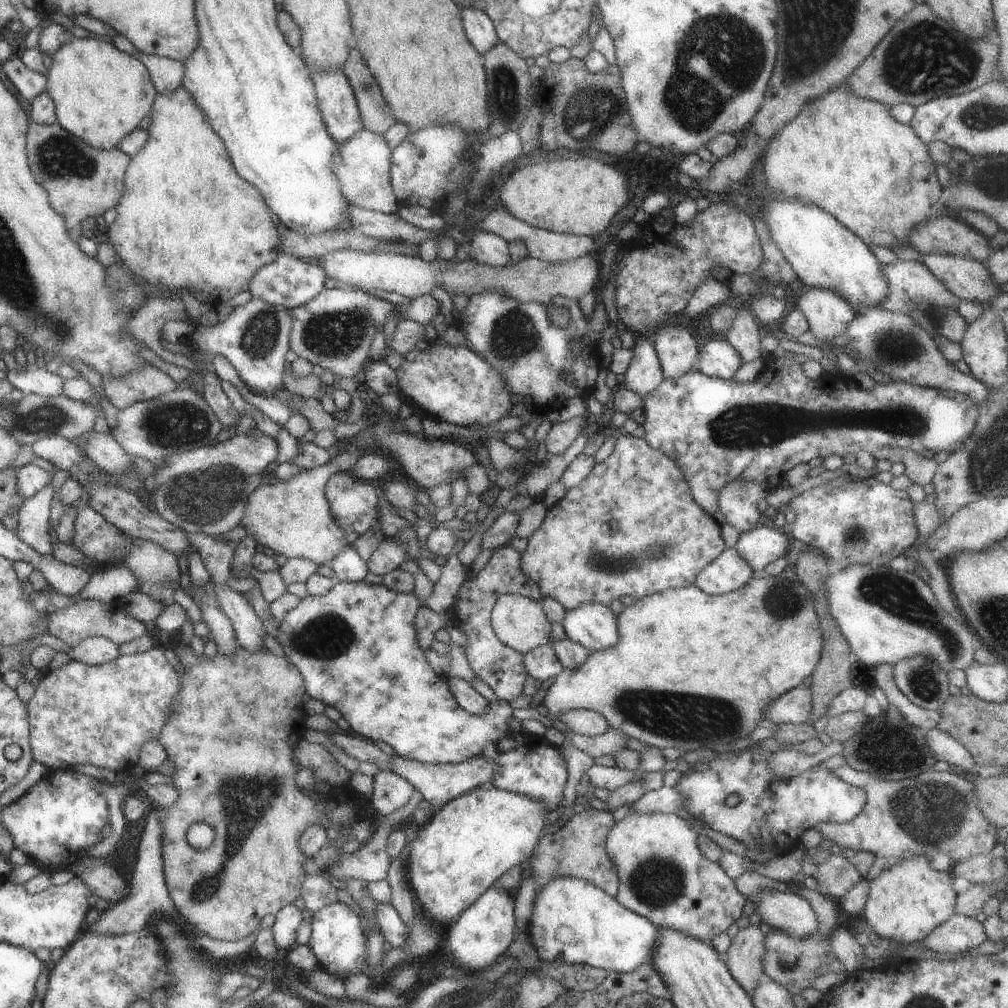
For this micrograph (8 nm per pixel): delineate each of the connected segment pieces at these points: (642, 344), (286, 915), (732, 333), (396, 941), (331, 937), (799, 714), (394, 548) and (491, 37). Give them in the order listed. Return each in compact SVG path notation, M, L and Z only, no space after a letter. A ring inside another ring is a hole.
M634 336L634 339L634 346L631 348L633 358L623 373L623 382L624 388L643 398L657 388L664 378L651 339L646 336Z
M289 903L282 906L274 916L270 927L273 944L281 950L289 951L295 946L296 930L302 921L300 910Z
M745 309L736 310L729 329L723 338L737 351L742 363L749 362L760 356L757 329L759 323Z
M375 902L373 911L385 945L389 946L390 951L397 951L405 942L408 931L406 924L389 903Z
M333 901L315 911L312 916L307 946L316 958L317 968L321 968L323 972L334 975L336 978L336 973L347 972L351 975L366 969L366 942L362 922L355 912L347 905Z
M801 682L765 705L762 716L777 725L805 723L809 718L811 708L810 690Z
M395 535L392 537L384 536L367 558L367 568L373 574L386 575L397 569L401 562L407 561L407 557L407 552L397 543Z
M469 8L461 10L461 22L467 40L479 52L486 53L498 44L498 38L491 19L481 10Z

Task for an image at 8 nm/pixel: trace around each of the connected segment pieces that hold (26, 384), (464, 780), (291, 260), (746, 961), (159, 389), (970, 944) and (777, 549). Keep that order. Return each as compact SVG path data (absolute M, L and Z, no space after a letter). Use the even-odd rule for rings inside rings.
M30 363L24 364L14 371L9 371L6 378L13 387L21 390L25 395L36 394L46 397L59 395L65 380L52 371L51 367L41 368Z
M483 754L468 758L460 763L424 763L415 759L391 756L388 758L390 770L403 777L421 796L436 809L452 798L477 788L479 784L493 778L496 766Z
M279 255L270 263L260 266L249 279L246 290L251 297L257 297L269 304L290 309L308 300L324 289L325 273L319 265L306 264L300 258L291 255Z
M760 924L748 925L743 930L738 930L735 936L730 938L730 944L726 952L722 955L724 963L727 965L733 980L748 994L751 995L764 974L762 969L763 941L765 932Z
M143 365L118 379L102 381L105 398L115 408L122 409L137 401L146 401L175 389L175 382L159 368Z
M951 915L936 926L920 945L933 952L956 954L979 946L986 939L981 918Z
M769 524L747 532L739 532L734 549L756 574L771 561L785 558L792 540L786 530L776 530Z

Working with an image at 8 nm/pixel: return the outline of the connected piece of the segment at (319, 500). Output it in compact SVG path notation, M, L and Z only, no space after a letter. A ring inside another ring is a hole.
M343 452L327 460L323 465L305 469L287 481L273 479L265 484L259 484L246 498L238 524L243 525L246 535L253 537L261 550L283 554L287 559L289 557L307 559L317 566L328 563L348 544L343 537L345 532L337 526L328 509L324 486L330 475L349 470L359 456L361 455L357 453Z

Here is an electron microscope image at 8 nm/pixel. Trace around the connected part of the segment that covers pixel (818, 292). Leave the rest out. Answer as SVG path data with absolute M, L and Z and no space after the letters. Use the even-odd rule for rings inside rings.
M809 287L797 294L795 308L801 311L815 340L826 342L839 336L854 317L848 302L827 289Z

